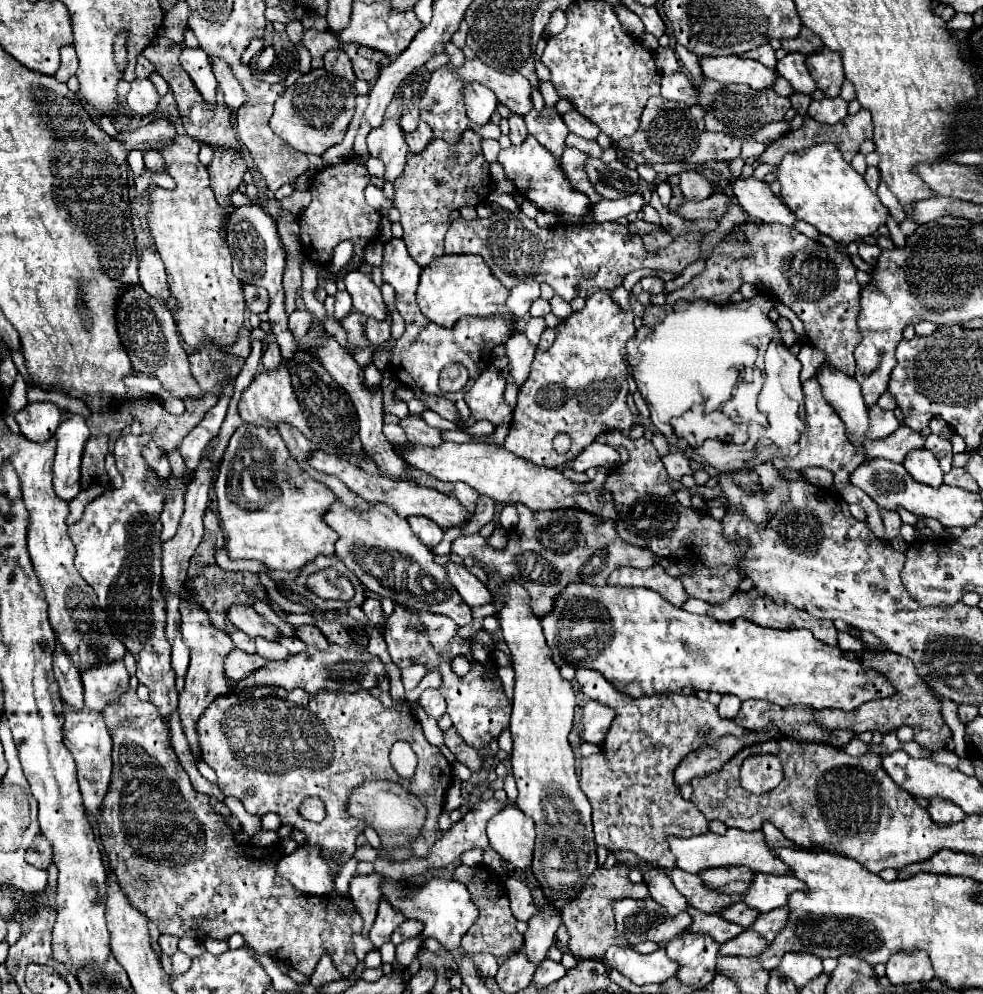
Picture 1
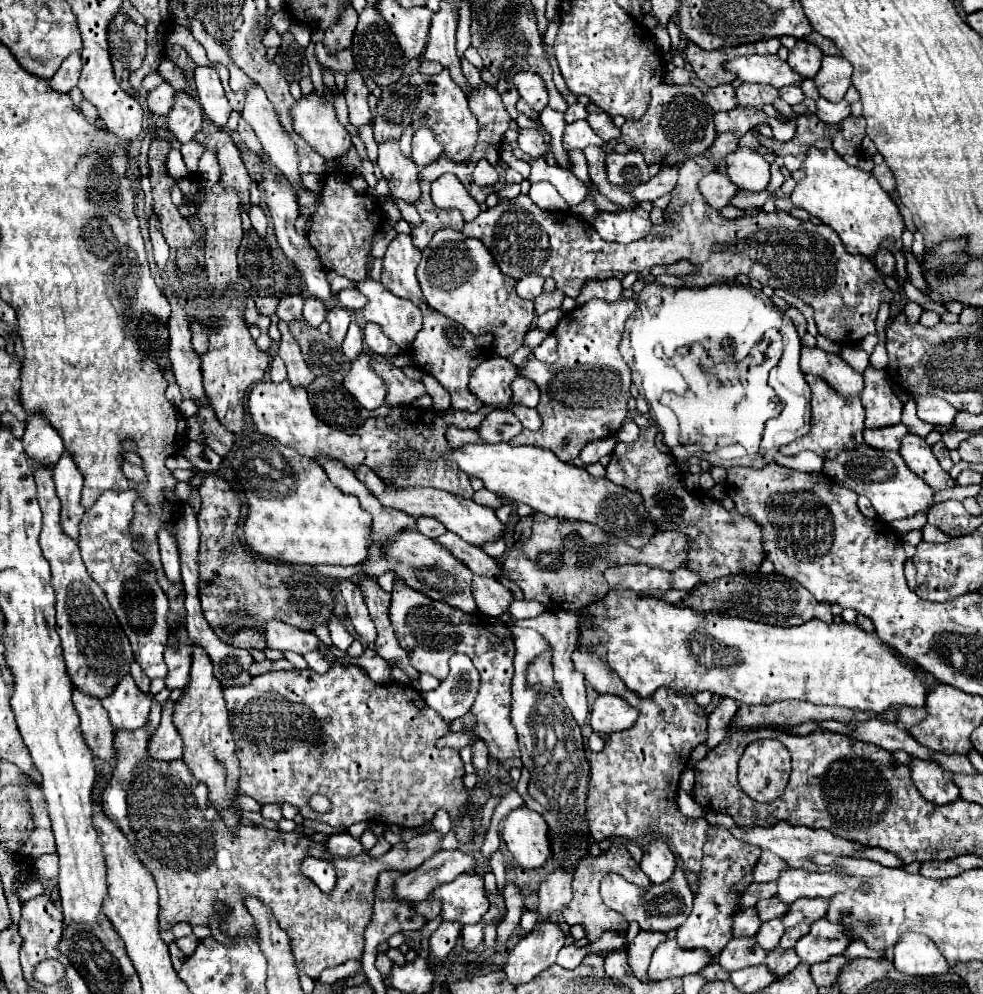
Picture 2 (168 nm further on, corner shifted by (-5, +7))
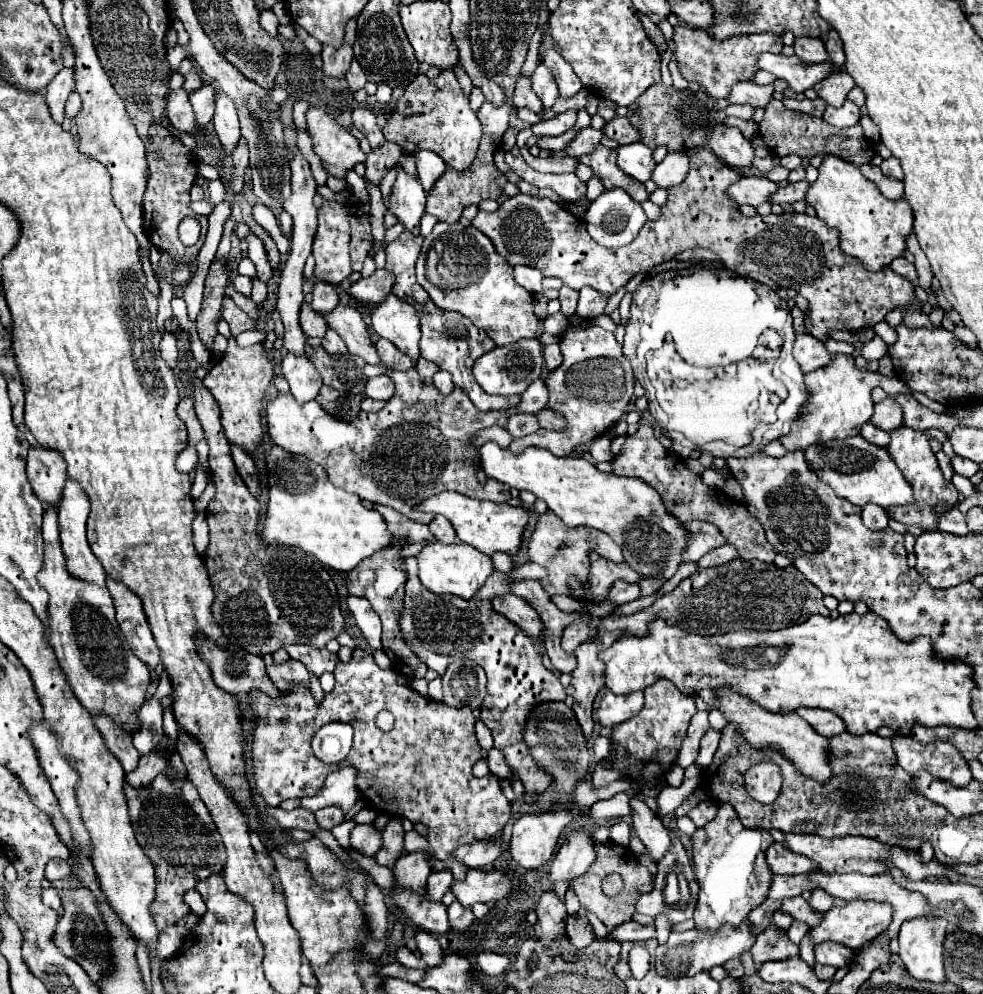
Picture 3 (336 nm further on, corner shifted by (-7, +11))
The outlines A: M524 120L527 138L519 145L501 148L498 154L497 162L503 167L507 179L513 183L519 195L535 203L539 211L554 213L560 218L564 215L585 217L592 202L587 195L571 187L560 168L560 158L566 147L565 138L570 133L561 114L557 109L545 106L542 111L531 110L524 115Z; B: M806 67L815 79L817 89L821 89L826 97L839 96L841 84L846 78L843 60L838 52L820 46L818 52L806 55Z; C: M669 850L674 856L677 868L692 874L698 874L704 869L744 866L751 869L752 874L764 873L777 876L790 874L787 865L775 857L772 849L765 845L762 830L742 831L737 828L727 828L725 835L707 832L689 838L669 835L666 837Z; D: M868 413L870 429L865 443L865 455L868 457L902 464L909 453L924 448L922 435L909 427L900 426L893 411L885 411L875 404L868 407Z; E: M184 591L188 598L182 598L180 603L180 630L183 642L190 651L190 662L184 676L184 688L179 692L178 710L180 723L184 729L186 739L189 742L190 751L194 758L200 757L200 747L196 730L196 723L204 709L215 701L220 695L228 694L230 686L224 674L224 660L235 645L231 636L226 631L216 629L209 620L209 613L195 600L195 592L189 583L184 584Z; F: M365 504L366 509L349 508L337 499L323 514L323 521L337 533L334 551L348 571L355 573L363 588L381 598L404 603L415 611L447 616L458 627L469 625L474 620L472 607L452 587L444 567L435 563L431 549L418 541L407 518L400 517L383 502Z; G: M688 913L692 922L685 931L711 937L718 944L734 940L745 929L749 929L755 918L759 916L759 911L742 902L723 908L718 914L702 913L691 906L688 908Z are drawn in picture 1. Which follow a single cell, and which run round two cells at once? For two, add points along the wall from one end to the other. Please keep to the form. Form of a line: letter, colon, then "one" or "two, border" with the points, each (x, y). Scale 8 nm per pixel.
A: two, border (528, 134), (532, 134), (559, 159)
B: one
C: one
D: two, border (900, 426), (888, 436), (867, 440)
E: one
F: one
G: two, border (717, 914), (731, 922), (745, 928)

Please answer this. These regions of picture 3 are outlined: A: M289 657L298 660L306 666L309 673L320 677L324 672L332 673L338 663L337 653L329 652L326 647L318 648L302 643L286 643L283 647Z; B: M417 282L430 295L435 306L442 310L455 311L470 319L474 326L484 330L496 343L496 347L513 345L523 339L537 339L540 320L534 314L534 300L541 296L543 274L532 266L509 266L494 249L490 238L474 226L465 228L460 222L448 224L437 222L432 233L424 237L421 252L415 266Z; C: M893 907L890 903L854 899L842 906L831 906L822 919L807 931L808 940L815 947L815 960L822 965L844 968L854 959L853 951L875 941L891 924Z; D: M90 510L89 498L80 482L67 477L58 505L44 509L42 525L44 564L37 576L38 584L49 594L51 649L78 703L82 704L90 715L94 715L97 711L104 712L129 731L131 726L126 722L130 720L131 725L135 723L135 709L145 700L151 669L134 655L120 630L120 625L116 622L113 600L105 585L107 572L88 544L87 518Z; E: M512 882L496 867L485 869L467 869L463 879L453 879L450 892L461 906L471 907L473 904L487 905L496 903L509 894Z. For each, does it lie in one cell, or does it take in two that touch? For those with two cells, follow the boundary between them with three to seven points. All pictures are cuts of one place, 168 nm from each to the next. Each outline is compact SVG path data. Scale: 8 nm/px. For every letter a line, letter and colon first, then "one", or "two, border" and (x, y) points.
A: one
B: two, border (513, 267), (512, 273), (515, 281), (535, 296)
C: two, border (815, 947), (827, 941), (834, 941), (837, 944), (845, 945), (852, 951)
D: two, border (57, 506), (59, 541), (65, 554), (67, 568), (73, 575), (105, 585)
E: one

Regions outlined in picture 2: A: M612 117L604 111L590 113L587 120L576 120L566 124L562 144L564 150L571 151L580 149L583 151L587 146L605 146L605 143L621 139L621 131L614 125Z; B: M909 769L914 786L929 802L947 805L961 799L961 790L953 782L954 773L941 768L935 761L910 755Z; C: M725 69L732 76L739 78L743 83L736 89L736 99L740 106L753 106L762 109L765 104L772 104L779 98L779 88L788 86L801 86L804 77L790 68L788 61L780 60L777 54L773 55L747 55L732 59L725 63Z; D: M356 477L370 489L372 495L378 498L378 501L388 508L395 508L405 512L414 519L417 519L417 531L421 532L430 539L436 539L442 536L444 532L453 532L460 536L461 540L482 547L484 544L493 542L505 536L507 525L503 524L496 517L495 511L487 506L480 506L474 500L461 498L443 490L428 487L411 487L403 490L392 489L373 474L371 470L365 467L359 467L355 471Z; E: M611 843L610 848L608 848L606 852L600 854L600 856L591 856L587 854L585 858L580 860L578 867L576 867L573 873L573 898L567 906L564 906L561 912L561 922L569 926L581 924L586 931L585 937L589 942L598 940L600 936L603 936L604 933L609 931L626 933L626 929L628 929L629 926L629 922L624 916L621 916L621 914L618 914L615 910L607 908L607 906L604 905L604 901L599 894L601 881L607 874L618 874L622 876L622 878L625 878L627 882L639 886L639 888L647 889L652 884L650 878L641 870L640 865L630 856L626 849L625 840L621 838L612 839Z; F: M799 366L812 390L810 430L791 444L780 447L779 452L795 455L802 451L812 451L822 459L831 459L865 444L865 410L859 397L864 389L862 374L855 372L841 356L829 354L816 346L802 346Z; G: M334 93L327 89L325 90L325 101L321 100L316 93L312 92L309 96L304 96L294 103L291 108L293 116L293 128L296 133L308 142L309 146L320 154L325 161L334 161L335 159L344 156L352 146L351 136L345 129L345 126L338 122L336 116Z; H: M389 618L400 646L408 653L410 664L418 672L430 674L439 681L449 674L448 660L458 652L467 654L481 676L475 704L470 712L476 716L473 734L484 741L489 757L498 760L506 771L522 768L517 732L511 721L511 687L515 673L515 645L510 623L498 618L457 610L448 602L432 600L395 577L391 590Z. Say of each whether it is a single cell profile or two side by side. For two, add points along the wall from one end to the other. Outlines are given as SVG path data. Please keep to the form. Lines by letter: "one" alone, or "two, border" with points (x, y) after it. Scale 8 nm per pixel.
A: two, border (587, 120), (587, 124), (605, 142)
B: one
C: two, border (743, 83), (767, 83), (778, 89)
D: two, border (416, 518), (422, 515), (433, 517), (446, 531)
E: one
F: two, border (806, 375), (808, 373), (819, 375), (833, 389), (844, 395), (858, 395)
G: one
H: one

